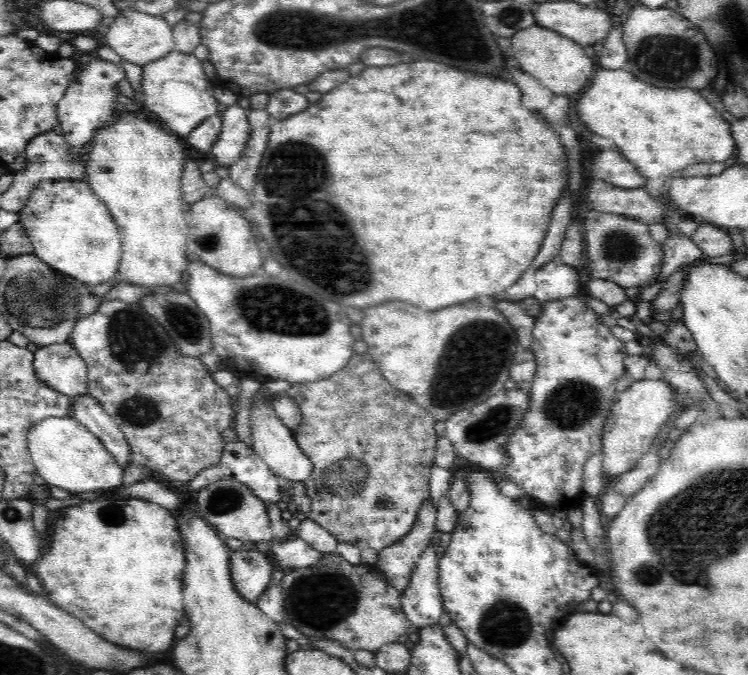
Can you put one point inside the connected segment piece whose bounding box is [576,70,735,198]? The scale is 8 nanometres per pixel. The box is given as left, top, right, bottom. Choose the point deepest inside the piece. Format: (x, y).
(659, 131)

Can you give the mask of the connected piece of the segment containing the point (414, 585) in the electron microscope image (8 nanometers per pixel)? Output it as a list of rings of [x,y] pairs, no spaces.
[[[436,538],[430,542],[430,545],[424,549],[424,552],[418,558],[416,562],[416,568],[412,570],[412,576],[410,576],[410,582],[408,582],[408,588],[401,593],[402,610],[408,617],[408,620],[414,626],[419,628],[429,627],[438,622],[438,618],[444,611],[444,605],[442,600],[442,593],[440,592],[438,582],[438,554],[434,543]]]

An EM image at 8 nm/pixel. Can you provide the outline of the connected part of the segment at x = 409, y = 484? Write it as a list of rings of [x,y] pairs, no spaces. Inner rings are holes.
[[[353,355],[347,362],[347,365],[332,374],[329,378],[319,380],[318,382],[304,382],[304,384],[293,384],[288,390],[282,392],[283,396],[291,398],[302,411],[303,420],[300,426],[296,428],[294,435],[296,442],[299,444],[300,450],[312,461],[313,469],[311,476],[303,481],[301,486],[306,488],[308,498],[311,498],[311,511],[307,518],[317,522],[322,528],[332,533],[334,538],[340,542],[350,542],[356,545],[360,550],[372,548],[372,550],[384,550],[388,546],[392,546],[394,542],[398,542],[400,538],[404,538],[412,526],[416,524],[418,510],[420,506],[431,498],[429,490],[430,469],[434,465],[434,452],[436,452],[436,433],[435,422],[437,421],[432,414],[428,412],[422,405],[419,405],[414,398],[405,392],[395,389],[378,370],[376,363],[366,355]]]

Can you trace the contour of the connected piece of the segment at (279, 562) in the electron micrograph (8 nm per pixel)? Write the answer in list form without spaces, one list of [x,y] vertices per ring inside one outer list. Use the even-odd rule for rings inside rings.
[[[295,535],[284,541],[272,540],[269,545],[270,559],[275,566],[281,566],[286,571],[312,566],[327,554],[314,550],[305,540]]]

